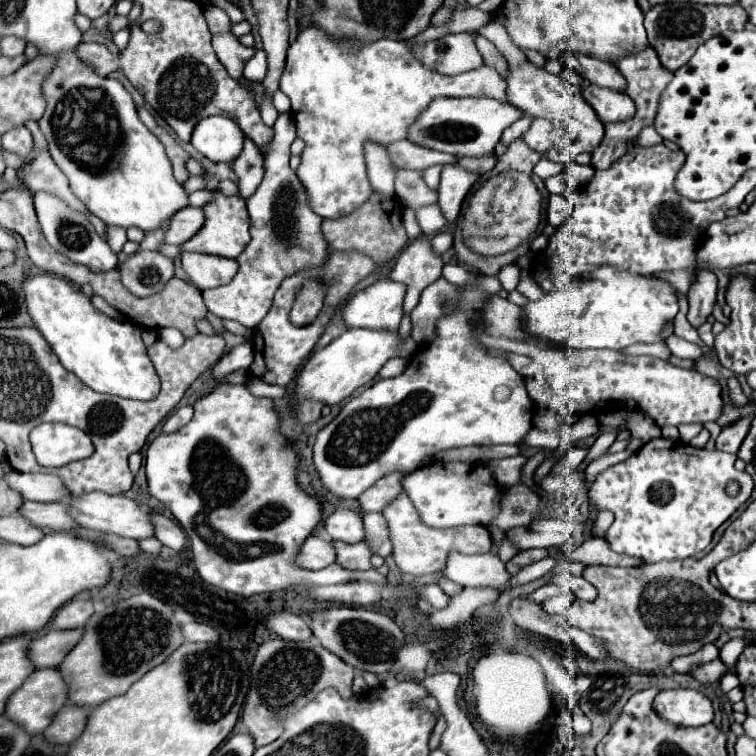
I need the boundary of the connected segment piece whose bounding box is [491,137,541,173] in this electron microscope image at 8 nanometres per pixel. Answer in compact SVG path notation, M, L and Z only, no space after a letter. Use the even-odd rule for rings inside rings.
M519 137L507 147L505 155L497 157L497 165L493 167L491 173L501 173L503 169L515 169L515 171L523 171L523 173L533 173L533 167L537 165L539 159L541 159L541 153L527 147L523 137Z

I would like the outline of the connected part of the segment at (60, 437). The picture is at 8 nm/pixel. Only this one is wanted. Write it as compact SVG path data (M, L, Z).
M43 423L31 431L31 445L39 465L61 467L69 461L93 455L94 446L87 433L63 423Z

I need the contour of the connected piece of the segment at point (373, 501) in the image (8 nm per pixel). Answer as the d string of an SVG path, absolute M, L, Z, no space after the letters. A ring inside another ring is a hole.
M397 471L397 473L391 473L383 479L379 479L371 489L367 489L361 497L359 497L359 505L365 513L373 513L373 511L381 511L391 499L395 499L399 495L399 491L403 489L401 487L401 481L403 481L403 475L409 475L411 471Z

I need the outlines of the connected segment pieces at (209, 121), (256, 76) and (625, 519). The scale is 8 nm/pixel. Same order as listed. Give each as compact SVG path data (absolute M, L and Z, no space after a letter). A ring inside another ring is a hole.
M205 117L191 137L191 145L215 163L233 163L243 151L243 141L243 131L229 117Z
M257 51L255 57L243 67L243 77L251 81L263 81L267 75L267 59L263 51Z
M653 439L643 443L643 447L633 453L623 463L607 467L603 473L597 475L593 487L589 489L589 501L599 505L599 509L609 509L615 515L613 525L607 531L607 543L615 553L641 557L645 563L659 563L659 561L673 561L673 559L689 559L701 553L711 537L713 531L725 523L737 509L743 505L751 491L753 479L745 471L735 469L735 455L723 451L707 451L693 447L681 439ZM727 481L739 481L739 497L729 497L725 493Z

